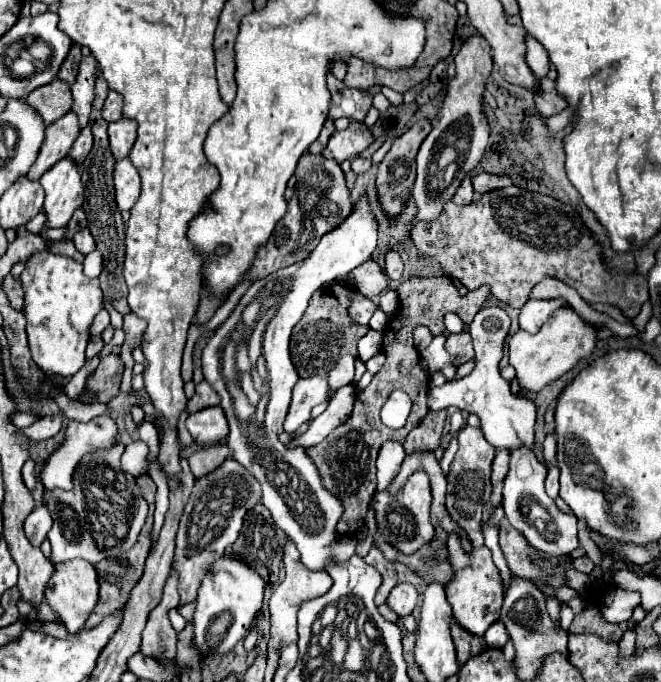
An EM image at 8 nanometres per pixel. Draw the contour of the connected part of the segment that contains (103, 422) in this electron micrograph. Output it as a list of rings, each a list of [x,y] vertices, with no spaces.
[[[106,415],[94,417],[94,419],[88,421],[88,423],[70,421],[70,425],[68,425],[68,429],[66,429],[64,441],[52,451],[48,463],[46,463],[44,469],[42,469],[42,485],[44,485],[46,489],[56,489],[56,487],[60,487],[60,489],[72,489],[72,473],[74,473],[74,469],[78,467],[82,455],[90,455],[90,453],[96,451],[96,449],[106,449],[106,447],[110,447],[112,443],[116,443],[116,433],[118,433],[116,423],[114,423],[110,417],[106,417]]]

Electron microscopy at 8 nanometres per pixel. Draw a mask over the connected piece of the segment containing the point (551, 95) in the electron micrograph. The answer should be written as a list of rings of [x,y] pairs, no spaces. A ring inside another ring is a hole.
[[[540,79],[538,81],[542,87],[542,95],[536,95],[536,107],[542,113],[542,117],[550,117],[554,113],[560,113],[562,109],[568,107],[566,99],[556,91],[556,81],[554,79]]]

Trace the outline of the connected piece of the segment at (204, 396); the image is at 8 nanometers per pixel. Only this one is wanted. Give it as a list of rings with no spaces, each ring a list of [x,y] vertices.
[[[202,381],[200,385],[196,385],[194,397],[188,401],[188,413],[196,413],[200,409],[206,409],[206,407],[212,407],[218,403],[220,403],[218,393],[214,389],[210,389],[206,381]]]

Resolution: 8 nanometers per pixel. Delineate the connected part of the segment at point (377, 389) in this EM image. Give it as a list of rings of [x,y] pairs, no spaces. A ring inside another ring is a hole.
[[[410,277],[410,279],[402,281],[402,285],[398,287],[400,309],[398,309],[396,317],[388,319],[386,329],[384,329],[386,331],[384,341],[382,341],[382,351],[386,355],[386,363],[374,375],[370,385],[364,391],[356,393],[354,409],[352,409],[352,415],[348,417],[348,421],[342,423],[340,427],[336,427],[322,443],[306,449],[308,457],[314,461],[316,469],[320,471],[324,489],[332,491],[332,495],[340,497],[344,503],[344,515],[340,517],[340,523],[336,525],[338,533],[356,535],[364,527],[364,515],[366,515],[370,499],[374,497],[374,489],[376,489],[376,455],[378,455],[380,447],[386,441],[404,443],[408,431],[412,431],[412,427],[416,427],[416,423],[420,423],[420,419],[424,419],[424,413],[428,413],[426,397],[428,397],[430,375],[420,365],[420,355],[412,343],[412,329],[416,325],[426,325],[430,329],[432,337],[436,337],[442,333],[442,321],[444,321],[446,313],[456,313],[464,321],[464,325],[470,325],[488,295],[490,295],[490,289],[480,287],[480,289],[468,291],[468,295],[460,297],[458,289],[452,285],[450,277]],[[396,389],[406,391],[412,399],[412,413],[410,413],[406,425],[398,431],[388,429],[380,421],[380,409],[386,403],[388,395]]]

